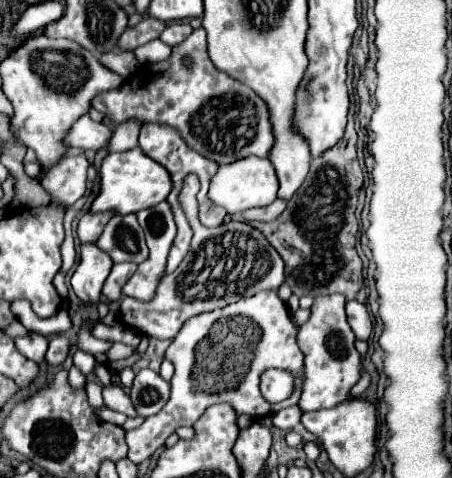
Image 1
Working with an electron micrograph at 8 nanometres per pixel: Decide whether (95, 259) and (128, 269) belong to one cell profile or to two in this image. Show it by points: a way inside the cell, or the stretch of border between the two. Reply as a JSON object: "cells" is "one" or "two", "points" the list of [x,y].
{"cells":"two","points":[[101,295],[104,283],[106,282],[106,279],[108,278],[110,271],[112,270],[113,264]]}

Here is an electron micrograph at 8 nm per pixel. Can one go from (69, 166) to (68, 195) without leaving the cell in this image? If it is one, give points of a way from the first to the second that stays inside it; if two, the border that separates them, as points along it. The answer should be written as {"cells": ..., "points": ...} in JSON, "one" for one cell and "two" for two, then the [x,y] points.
{"cells":"one","points":[[71,180]]}

